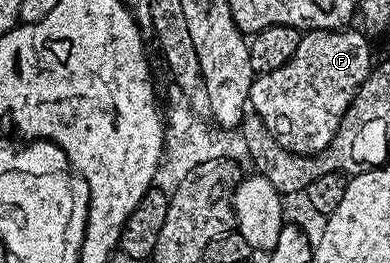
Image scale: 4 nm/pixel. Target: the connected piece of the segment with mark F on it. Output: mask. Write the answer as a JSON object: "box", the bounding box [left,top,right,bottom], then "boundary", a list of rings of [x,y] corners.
{"box":[250,30,372,155],"boundary":[[[351,30],[307,31],[300,38],[297,53],[288,63],[281,65],[281,69],[273,69],[273,73],[265,73],[251,82],[250,110],[259,115],[261,121],[265,121],[265,129],[273,133],[275,140],[286,151],[292,151],[298,155],[315,155],[321,149],[325,149],[325,145],[333,141],[333,133],[337,133],[345,109],[349,109],[357,89],[371,72],[372,40],[362,30]]]}

